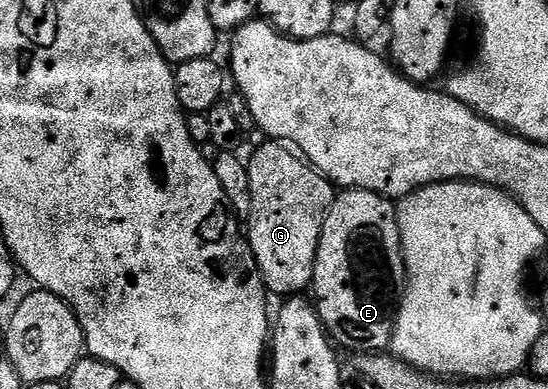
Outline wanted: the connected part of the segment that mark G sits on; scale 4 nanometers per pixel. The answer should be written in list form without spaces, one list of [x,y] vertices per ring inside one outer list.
[[[275,140],[264,143],[247,165],[251,214],[245,219],[245,237],[268,291],[299,296],[314,283],[321,228],[337,190],[294,149]]]

